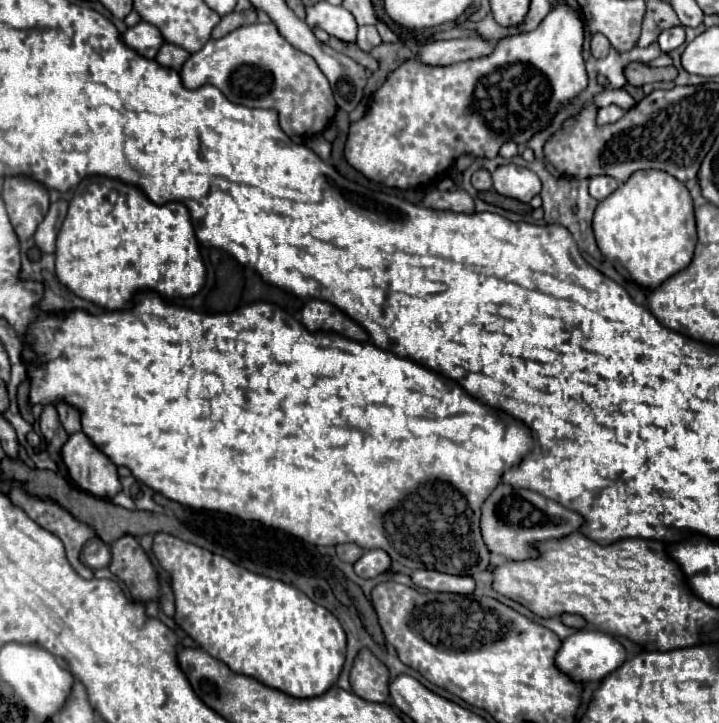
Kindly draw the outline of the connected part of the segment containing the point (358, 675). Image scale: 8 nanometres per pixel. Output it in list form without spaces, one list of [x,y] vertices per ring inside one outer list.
[[[362,648],[350,670],[352,692],[370,702],[384,702],[388,700],[388,682],[388,668],[368,648]]]

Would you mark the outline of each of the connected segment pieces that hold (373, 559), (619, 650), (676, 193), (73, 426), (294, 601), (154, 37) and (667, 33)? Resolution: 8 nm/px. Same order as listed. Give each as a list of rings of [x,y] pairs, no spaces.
[[[368,550],[354,564],[354,572],[360,578],[376,578],[378,574],[386,572],[390,568],[390,564],[392,564],[392,560],[384,550]]]
[[[578,630],[572,636],[568,636],[562,642],[562,648],[556,654],[556,666],[572,676],[578,682],[592,682],[592,680],[602,680],[610,672],[614,672],[622,662],[626,660],[626,650],[624,646],[610,634],[598,632],[598,630]]]
[[[638,170],[624,184],[604,198],[594,212],[594,236],[600,252],[618,268],[626,268],[634,282],[642,288],[654,288],[666,278],[674,276],[678,270],[684,270],[694,254],[696,246],[696,224],[694,224],[694,206],[688,188],[678,182],[674,176],[662,170]]]
[[[58,402],[56,408],[58,408],[60,422],[66,428],[66,432],[68,434],[78,432],[80,430],[80,410],[74,408],[74,406],[70,406],[70,404],[66,404],[66,402]]]
[[[172,534],[154,536],[154,554],[172,576],[176,624],[210,656],[222,660],[232,672],[252,676],[262,684],[296,698],[320,696],[336,684],[346,656],[346,634],[334,614],[324,606],[314,604],[302,590],[280,580],[254,574],[224,556],[212,554],[210,550],[184,542]]]
[[[138,22],[136,26],[122,32],[122,42],[138,52],[142,58],[154,58],[162,46],[162,36],[156,26],[148,22]]]
[[[674,26],[670,30],[664,30],[658,38],[658,44],[662,48],[662,52],[670,52],[678,46],[682,46],[686,40],[686,32],[684,32],[684,26]]]

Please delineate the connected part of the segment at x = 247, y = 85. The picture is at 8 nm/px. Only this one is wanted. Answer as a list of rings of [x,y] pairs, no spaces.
[[[272,22],[240,26],[224,38],[208,40],[202,50],[190,54],[184,62],[180,78],[190,90],[212,84],[234,104],[276,110],[280,126],[288,136],[320,134],[338,110],[330,84],[314,58],[290,46]]]

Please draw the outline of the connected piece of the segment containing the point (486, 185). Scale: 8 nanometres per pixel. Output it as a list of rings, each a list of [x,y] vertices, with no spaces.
[[[484,168],[476,170],[476,172],[472,174],[472,186],[474,186],[476,190],[490,190],[490,188],[492,188],[490,172],[488,172],[488,170],[484,170]]]

